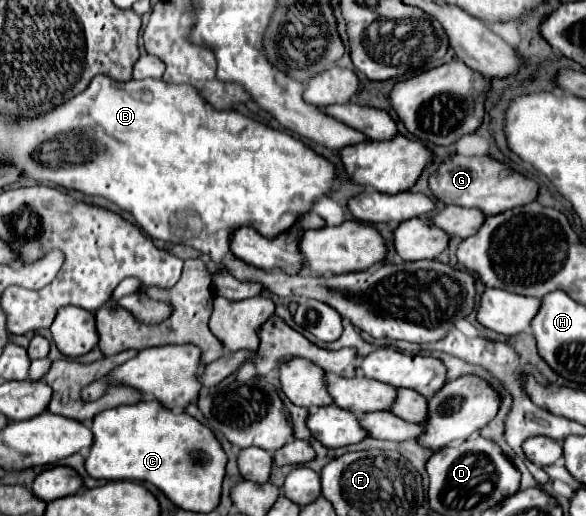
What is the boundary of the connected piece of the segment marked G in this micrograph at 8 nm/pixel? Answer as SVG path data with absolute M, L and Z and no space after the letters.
M454 155L446 159L438 171L430 177L432 193L446 205L460 205L460 207L478 207L486 215L498 215L512 207L522 207L538 197L538 183L526 179L524 175L512 171L508 165L490 159L490 157L464 157Z

